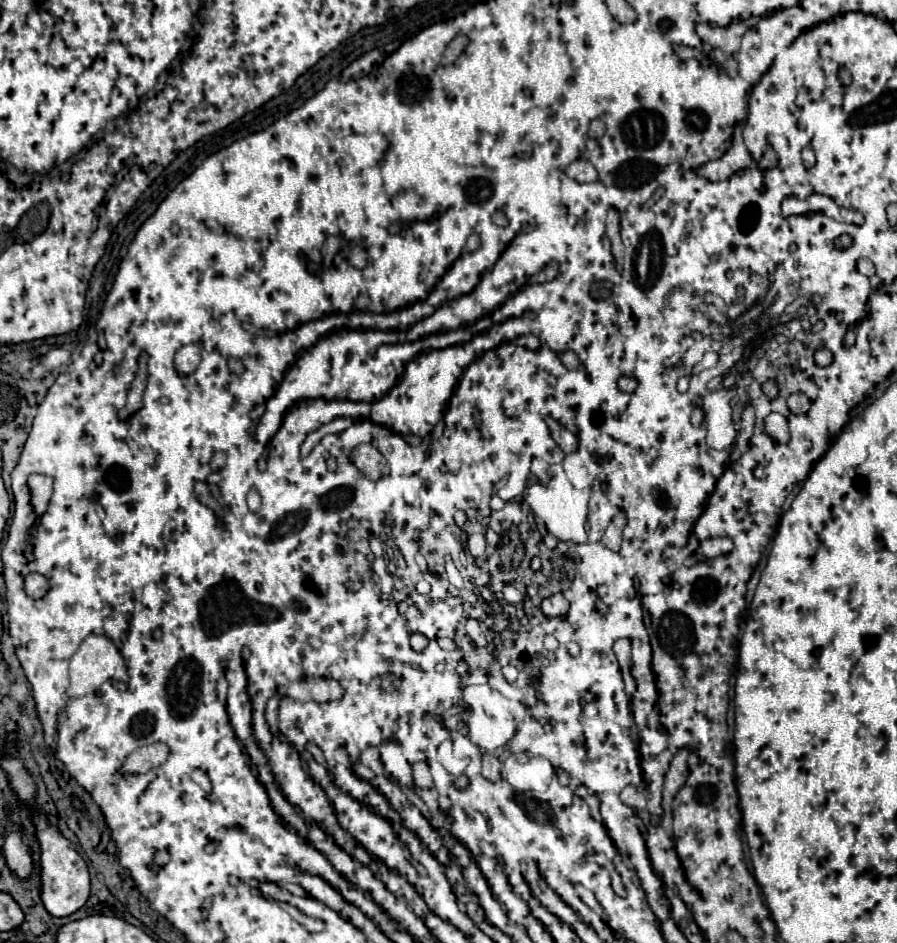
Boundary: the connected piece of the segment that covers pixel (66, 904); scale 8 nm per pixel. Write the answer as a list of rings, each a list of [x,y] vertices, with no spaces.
[[[34,811],[36,827],[38,827],[38,841],[42,847],[42,901],[54,917],[66,917],[78,911],[90,895],[90,875],[84,859],[70,847],[70,841],[62,837],[62,833],[46,821],[46,817]]]

